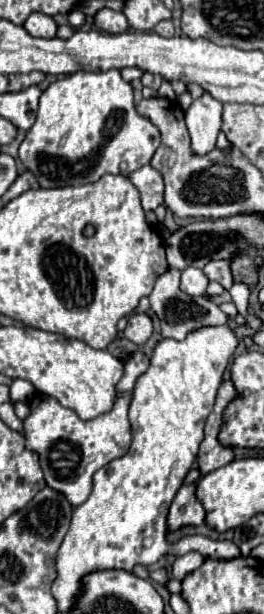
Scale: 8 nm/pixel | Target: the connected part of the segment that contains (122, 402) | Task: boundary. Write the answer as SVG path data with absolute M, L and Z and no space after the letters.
M134 352L128 364L124 366L122 380L116 386L114 408L92 420L80 420L74 410L64 408L56 398L50 398L44 394L36 394L30 400L32 412L24 420L26 448L40 454L40 466L44 470L46 484L52 490L62 492L72 506L80 506L90 496L92 476L96 470L100 470L104 464L128 452L130 440L132 440L130 422L128 422L130 396L138 376L142 376L148 370L148 364L150 360L142 352Z

